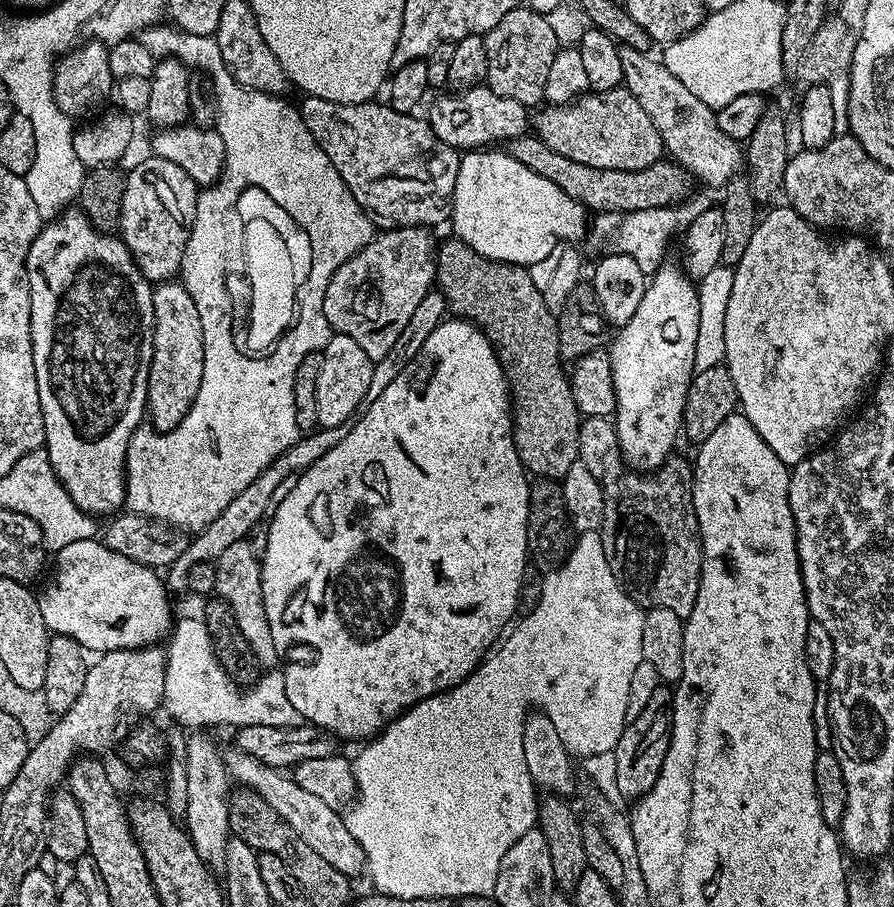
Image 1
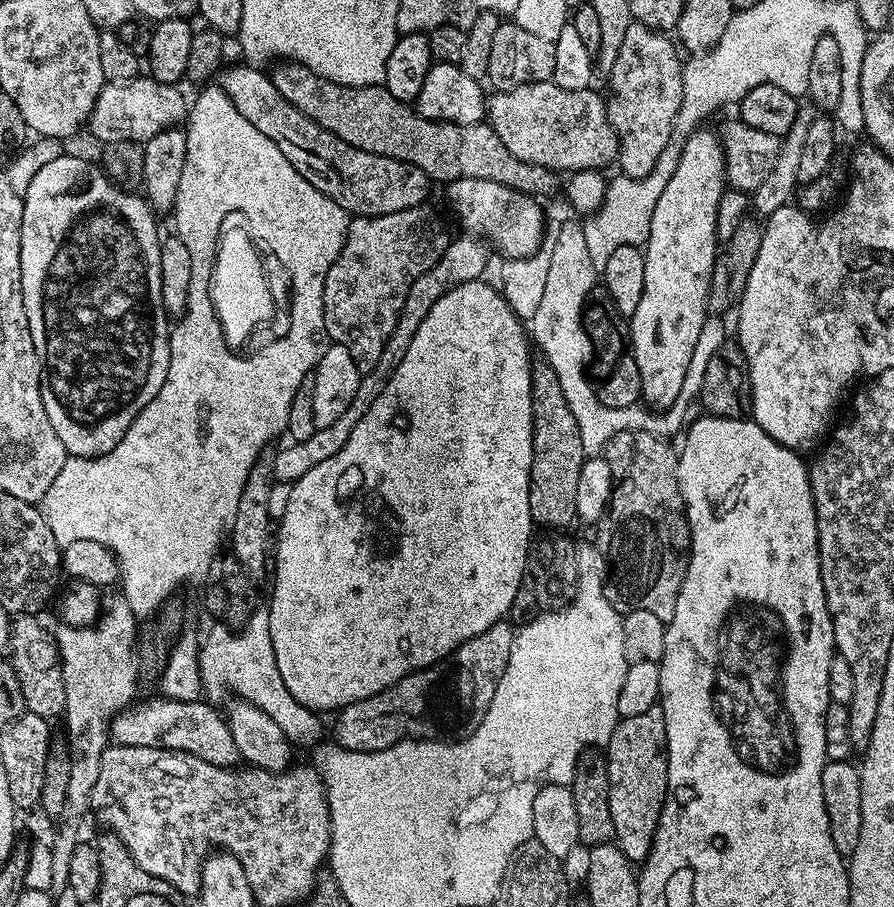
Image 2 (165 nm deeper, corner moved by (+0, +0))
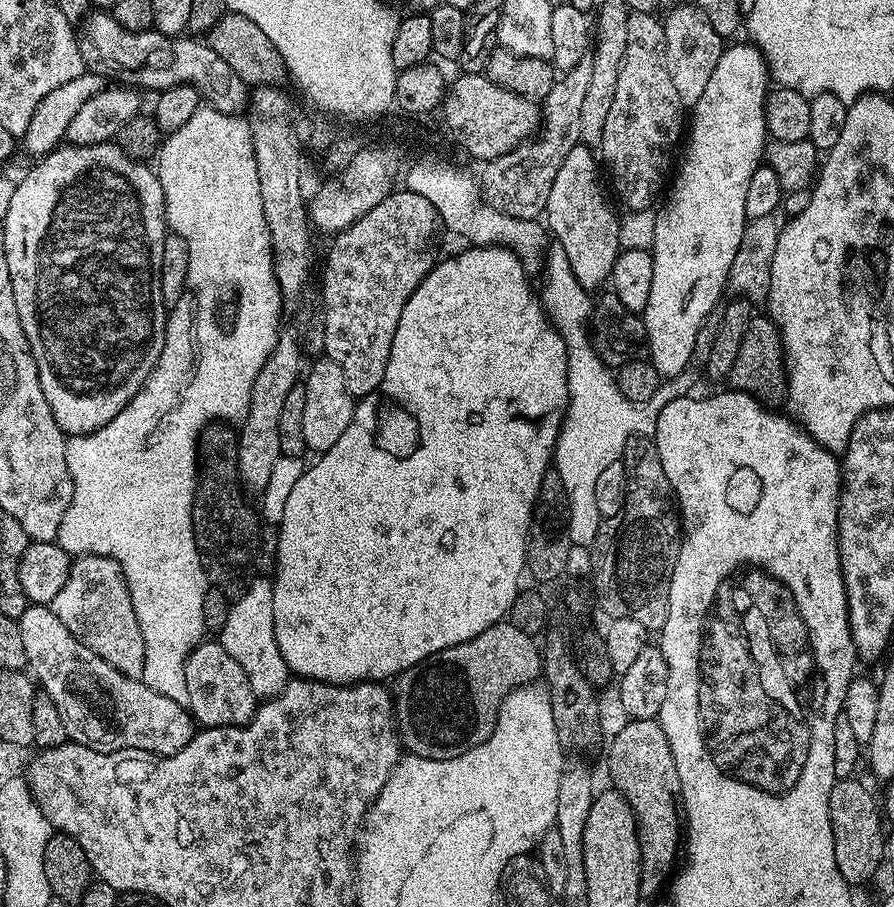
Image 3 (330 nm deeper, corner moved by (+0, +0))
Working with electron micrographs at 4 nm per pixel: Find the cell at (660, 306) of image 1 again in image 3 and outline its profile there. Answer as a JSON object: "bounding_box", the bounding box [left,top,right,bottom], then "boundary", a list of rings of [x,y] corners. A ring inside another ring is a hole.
{"bounding_box":[642,43,770,378],"boundary":[[[729,43],[724,49],[724,53],[718,58],[718,66],[714,66],[714,74],[710,74],[710,82],[706,85],[706,90],[702,90],[702,98],[698,98],[696,104],[690,108],[690,127],[686,132],[686,144],[688,149],[684,152],[684,161],[675,169],[670,180],[670,187],[667,189],[668,201],[664,204],[664,209],[656,212],[656,225],[654,226],[654,242],[650,249],[654,258],[654,286],[650,286],[650,302],[642,310],[646,334],[648,335],[648,354],[650,363],[658,370],[662,378],[683,376],[689,371],[691,360],[691,350],[694,349],[694,340],[697,337],[699,327],[710,312],[721,303],[720,295],[726,292],[730,266],[734,262],[734,254],[738,254],[738,242],[742,242],[742,230],[748,220],[746,214],[746,190],[750,190],[750,178],[754,178],[754,170],[758,170],[766,156],[766,141],[768,134],[768,97],[770,95],[770,73],[768,71],[768,61],[764,59],[764,53],[756,47],[755,43],[732,44]]]}

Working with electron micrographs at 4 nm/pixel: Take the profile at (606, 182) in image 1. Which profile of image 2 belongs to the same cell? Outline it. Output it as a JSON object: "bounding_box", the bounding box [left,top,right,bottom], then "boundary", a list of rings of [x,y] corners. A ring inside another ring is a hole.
{"bounding_box":[270,62,561,198],"boundary":[[[280,62],[276,66],[276,69],[271,69],[270,75],[278,94],[282,94],[290,106],[298,106],[306,118],[318,122],[322,130],[330,130],[330,134],[342,138],[342,142],[350,142],[350,146],[358,150],[418,166],[432,182],[486,178],[536,198],[561,191],[561,177],[553,169],[524,162],[517,155],[510,154],[510,150],[502,144],[502,138],[498,138],[487,122],[455,124],[422,118],[412,104],[398,102],[398,98],[394,98],[383,84],[346,86],[314,74],[305,64]]]}

